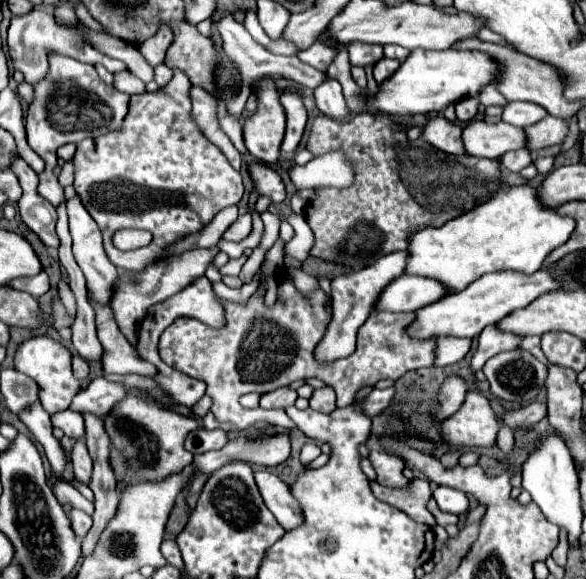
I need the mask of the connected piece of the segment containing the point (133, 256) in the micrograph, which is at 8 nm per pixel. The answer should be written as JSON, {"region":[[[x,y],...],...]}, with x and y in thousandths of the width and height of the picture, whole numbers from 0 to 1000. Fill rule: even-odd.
{"region":[[[307,119],[294,123],[297,133],[273,157],[222,168],[218,199],[212,202],[212,216],[198,230],[143,240],[140,247],[133,247],[126,268],[126,285],[130,285],[126,326],[174,399],[177,434],[184,447],[205,465],[242,468],[242,461],[222,461],[222,458],[253,458],[270,451],[290,420],[297,420],[311,406],[341,399],[348,389],[362,382],[362,375],[375,361],[406,351],[416,333],[413,302],[403,292],[396,292],[396,285],[386,278],[375,257],[369,257],[369,250],[348,240],[348,233],[338,226],[334,212],[324,202],[328,171],[321,168],[321,161],[328,143],[321,140],[321,130],[311,126]],[[212,392],[256,399],[259,420],[232,434],[201,434],[191,423],[191,402]]]}

